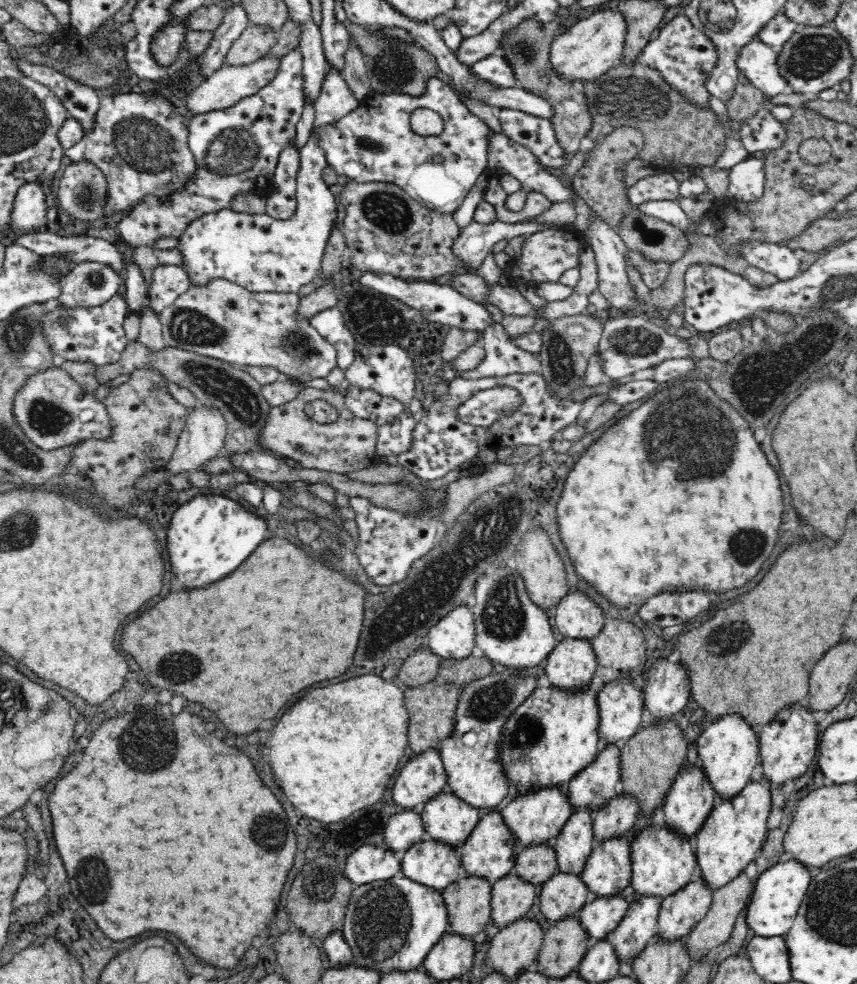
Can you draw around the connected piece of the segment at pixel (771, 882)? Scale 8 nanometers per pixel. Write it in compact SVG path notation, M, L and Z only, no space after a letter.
M790 858L782 864L775 864L765 870L757 879L749 902L747 903L746 922L758 936L784 936L794 924L798 908L810 884L809 867Z

